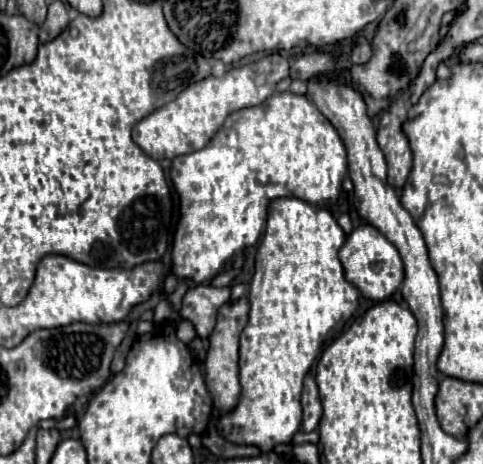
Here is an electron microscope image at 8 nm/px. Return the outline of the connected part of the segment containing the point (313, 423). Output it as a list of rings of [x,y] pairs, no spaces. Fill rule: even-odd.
[[[308,374],[304,378],[304,390],[302,390],[302,410],[304,410],[304,420],[302,420],[302,430],[310,432],[318,428],[318,422],[322,418],[322,404],[318,396],[318,386],[314,382],[314,376]]]

